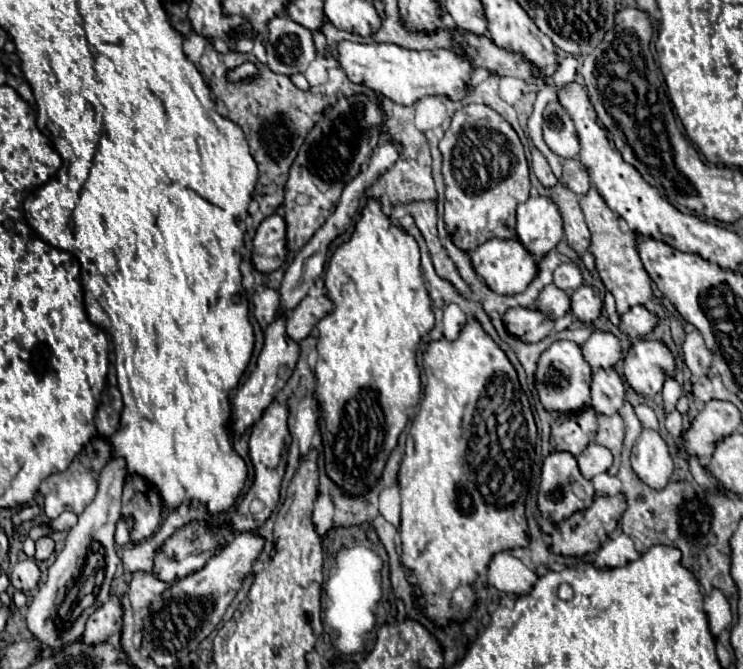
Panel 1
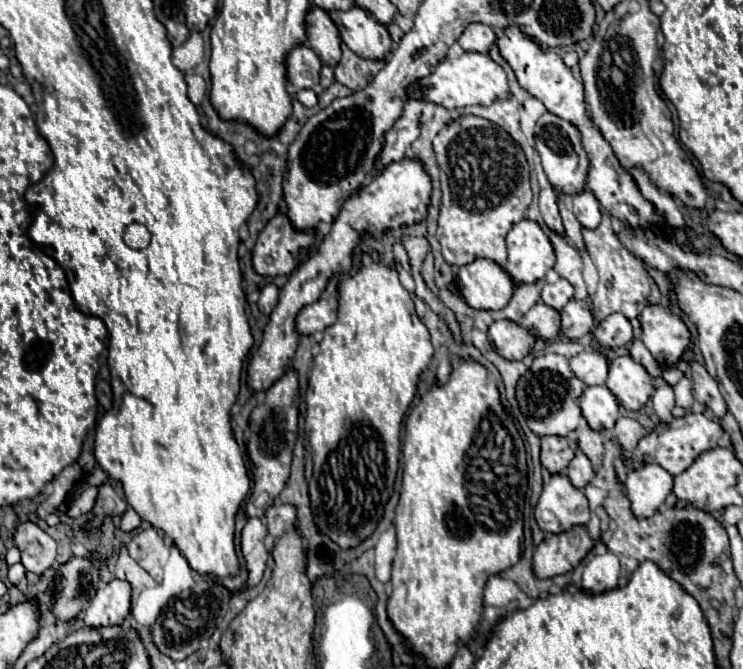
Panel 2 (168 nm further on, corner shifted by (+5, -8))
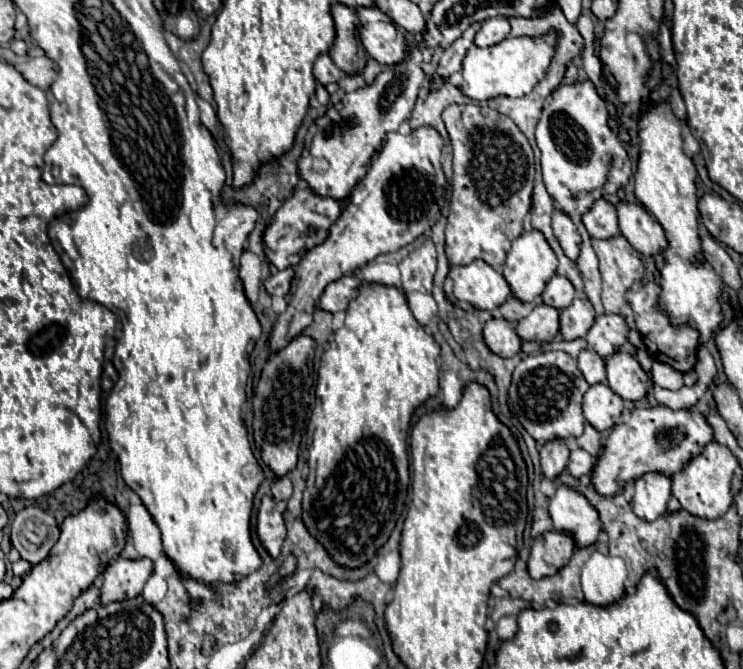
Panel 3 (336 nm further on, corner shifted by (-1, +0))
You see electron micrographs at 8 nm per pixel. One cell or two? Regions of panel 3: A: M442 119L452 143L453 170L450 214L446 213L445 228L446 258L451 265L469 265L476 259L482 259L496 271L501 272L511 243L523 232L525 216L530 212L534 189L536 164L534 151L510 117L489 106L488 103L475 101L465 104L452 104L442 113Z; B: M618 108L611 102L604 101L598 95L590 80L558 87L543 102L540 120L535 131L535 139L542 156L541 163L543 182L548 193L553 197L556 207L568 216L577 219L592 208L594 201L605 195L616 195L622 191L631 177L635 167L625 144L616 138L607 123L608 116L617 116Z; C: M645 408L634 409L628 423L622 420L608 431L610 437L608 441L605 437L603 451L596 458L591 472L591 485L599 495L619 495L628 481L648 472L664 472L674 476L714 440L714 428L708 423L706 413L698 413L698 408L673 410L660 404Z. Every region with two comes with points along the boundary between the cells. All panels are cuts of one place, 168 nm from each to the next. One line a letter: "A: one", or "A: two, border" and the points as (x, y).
A: one
B: one
C: one

